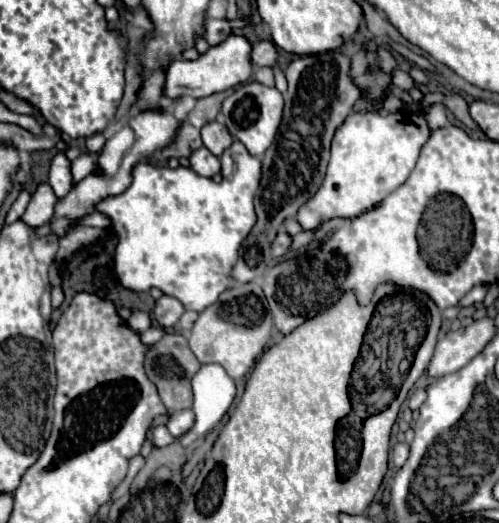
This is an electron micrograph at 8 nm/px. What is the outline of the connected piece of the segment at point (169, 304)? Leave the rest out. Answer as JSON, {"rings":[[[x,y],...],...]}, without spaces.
{"rings":[[[162,295],[162,297],[156,301],[154,309],[152,309],[152,319],[154,319],[164,331],[170,331],[170,329],[176,327],[176,323],[178,323],[180,317],[182,317],[182,313],[184,313],[184,307],[182,307],[182,303],[180,303],[178,299],[174,299],[174,297],[170,297],[170,295]]]}

